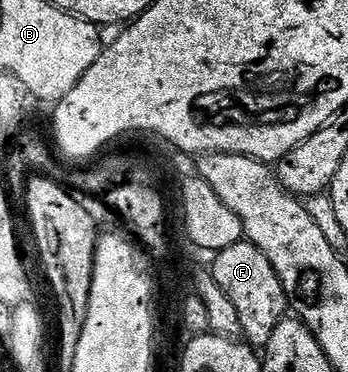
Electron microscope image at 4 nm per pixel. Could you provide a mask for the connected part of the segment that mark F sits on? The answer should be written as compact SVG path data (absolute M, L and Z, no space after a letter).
M241 242L223 248L215 253L215 257L220 259L220 263L211 263L210 275L219 276L222 288L227 288L226 294L234 302L240 319L239 331L248 335L246 340L249 345L267 345L278 323L276 299L281 299L282 289L280 279L276 277L276 271L270 266L266 254L262 254L262 250L258 250L253 244Z

